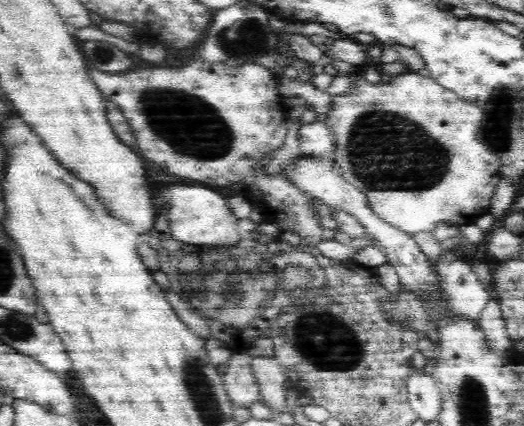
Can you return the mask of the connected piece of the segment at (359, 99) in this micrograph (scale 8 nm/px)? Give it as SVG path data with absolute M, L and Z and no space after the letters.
M406 71L405 75L399 74L397 79L391 81L389 85L383 85L383 83L371 85L369 81L363 79L363 81L359 81L353 95L350 94L350 90L349 95L331 95L331 113L327 113L325 116L326 121L324 123L329 126L331 133L337 136L337 147L333 159L336 161L336 165L340 167L342 176L347 183L363 192L369 209L372 209L373 213L388 224L413 235L421 233L421 231L432 232L439 223L458 226L469 225L469 223L475 223L477 217L490 214L491 197L493 197L497 183L499 183L502 161L497 152L491 149L481 136L481 125L485 119L485 113L483 108L475 102L459 97L457 93L439 85L439 82L431 79L431 77L421 77L417 72Z

